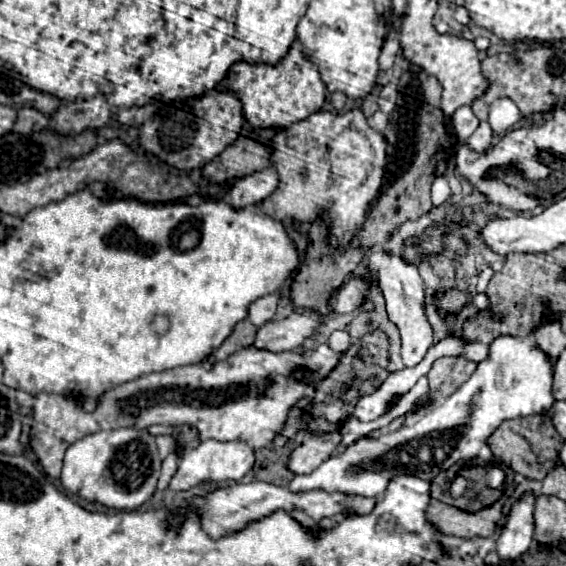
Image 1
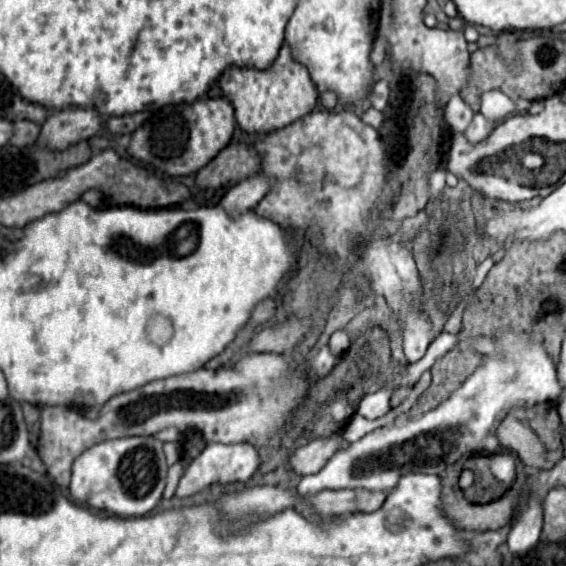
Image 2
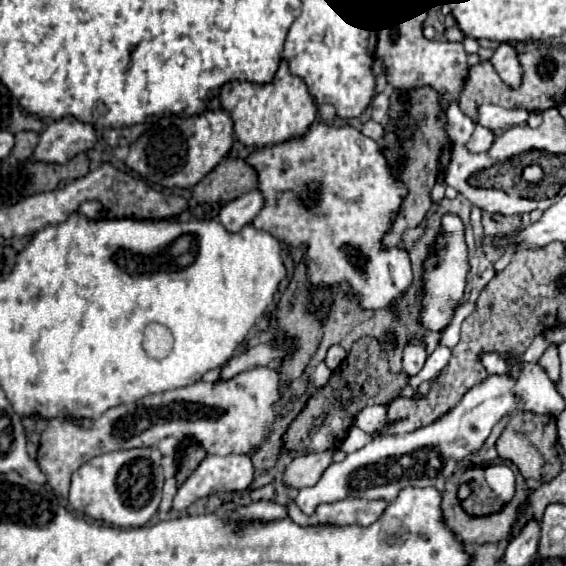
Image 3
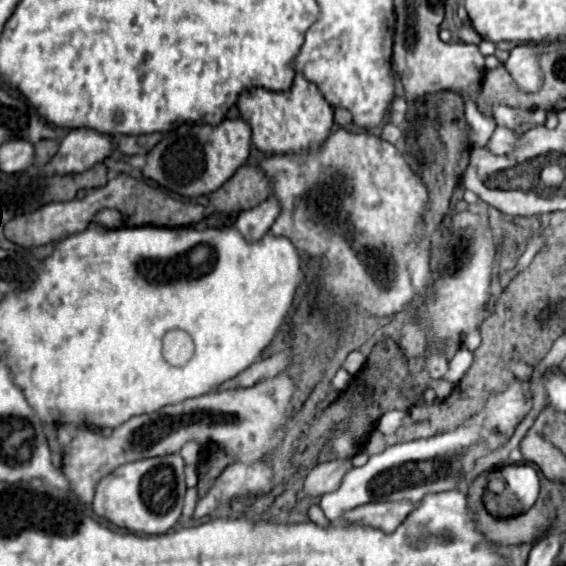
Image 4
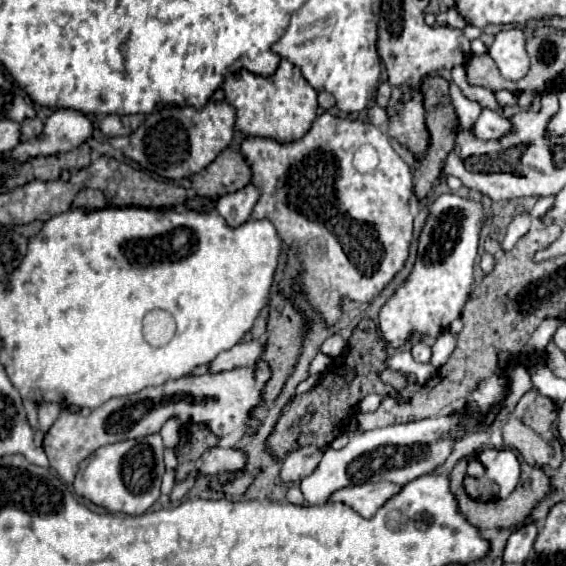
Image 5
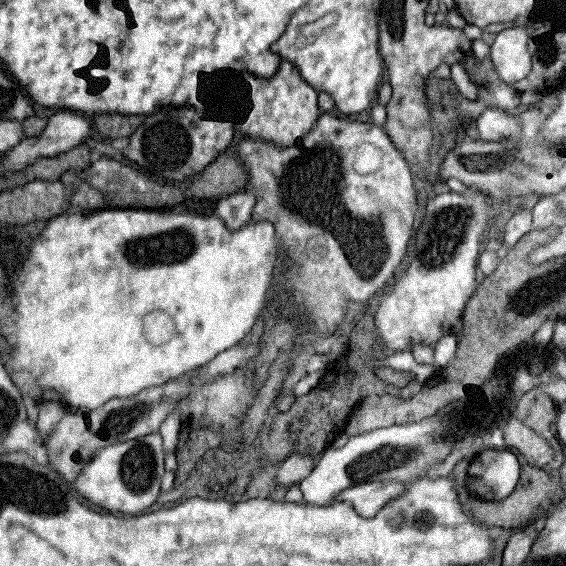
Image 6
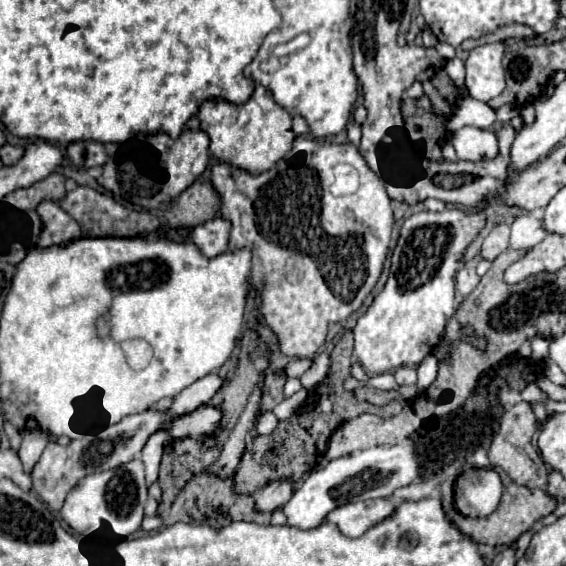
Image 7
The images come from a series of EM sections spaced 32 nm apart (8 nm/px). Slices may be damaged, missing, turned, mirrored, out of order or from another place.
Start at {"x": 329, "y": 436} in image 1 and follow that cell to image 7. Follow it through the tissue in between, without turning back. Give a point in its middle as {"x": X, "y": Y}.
{"x": 274, "y": 496}

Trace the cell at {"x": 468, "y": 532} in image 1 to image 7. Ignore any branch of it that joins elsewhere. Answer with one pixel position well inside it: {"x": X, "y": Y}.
{"x": 522, "y": 507}

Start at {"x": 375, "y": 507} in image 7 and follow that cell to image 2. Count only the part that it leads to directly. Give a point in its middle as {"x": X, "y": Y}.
{"x": 331, "y": 503}

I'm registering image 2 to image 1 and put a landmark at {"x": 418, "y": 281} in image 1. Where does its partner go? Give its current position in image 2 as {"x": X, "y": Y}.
{"x": 417, "y": 276}

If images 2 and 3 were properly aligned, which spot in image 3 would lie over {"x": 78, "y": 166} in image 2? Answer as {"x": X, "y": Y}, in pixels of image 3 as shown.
{"x": 77, "y": 177}

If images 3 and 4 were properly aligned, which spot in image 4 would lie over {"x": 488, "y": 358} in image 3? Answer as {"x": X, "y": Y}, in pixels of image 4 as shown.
{"x": 509, "y": 360}

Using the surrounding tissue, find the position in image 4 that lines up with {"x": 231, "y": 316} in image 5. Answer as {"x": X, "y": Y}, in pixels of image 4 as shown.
{"x": 250, "y": 334}

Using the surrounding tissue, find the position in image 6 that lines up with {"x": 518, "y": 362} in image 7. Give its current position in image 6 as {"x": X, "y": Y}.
{"x": 538, "y": 345}

